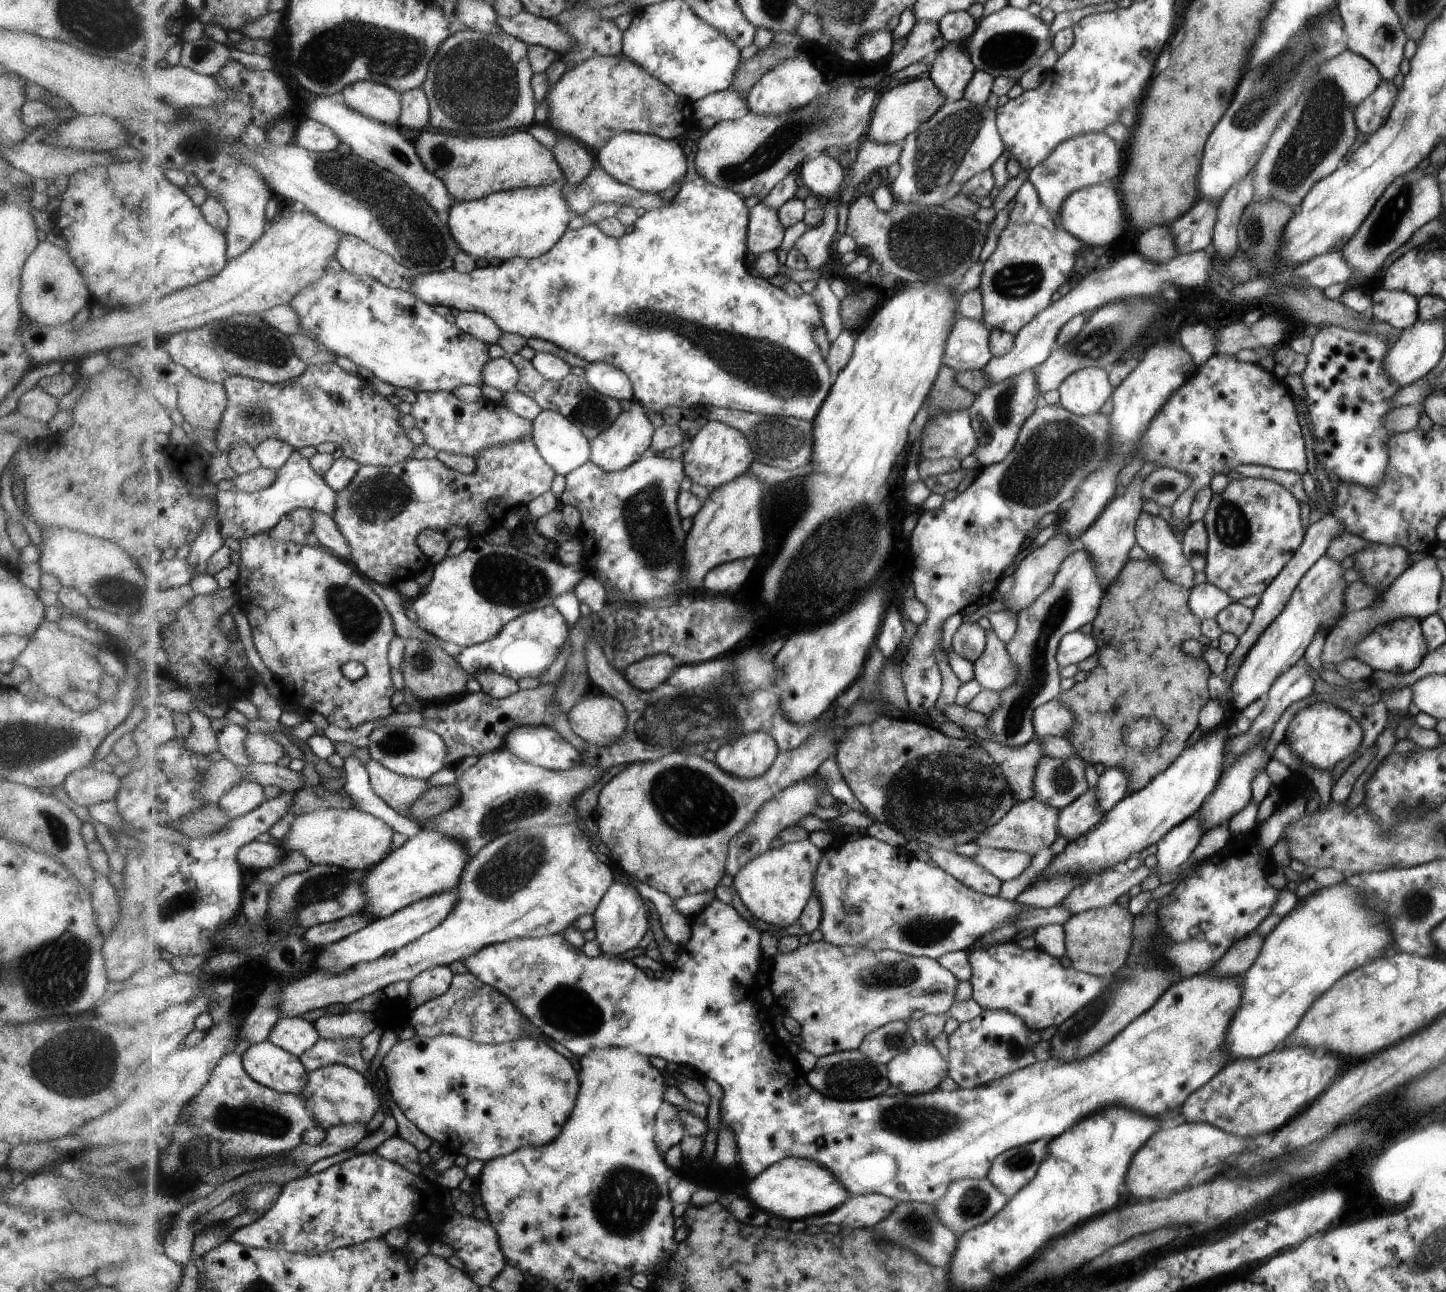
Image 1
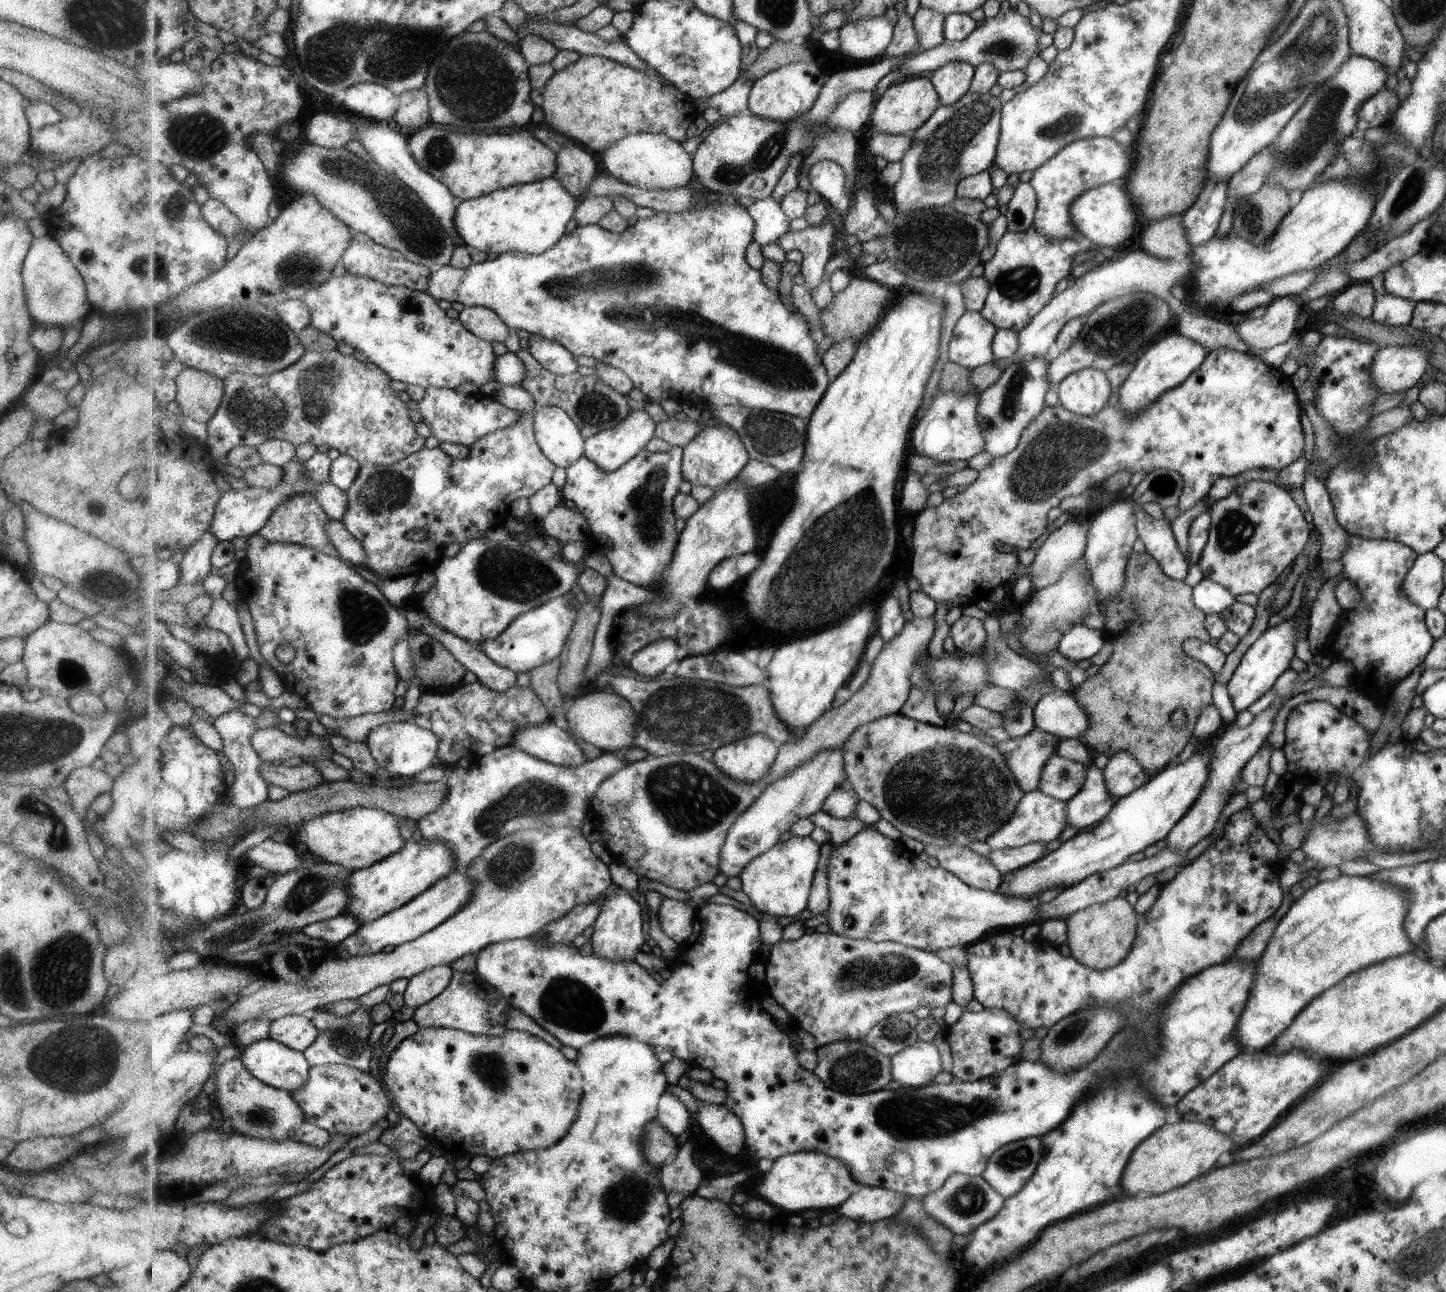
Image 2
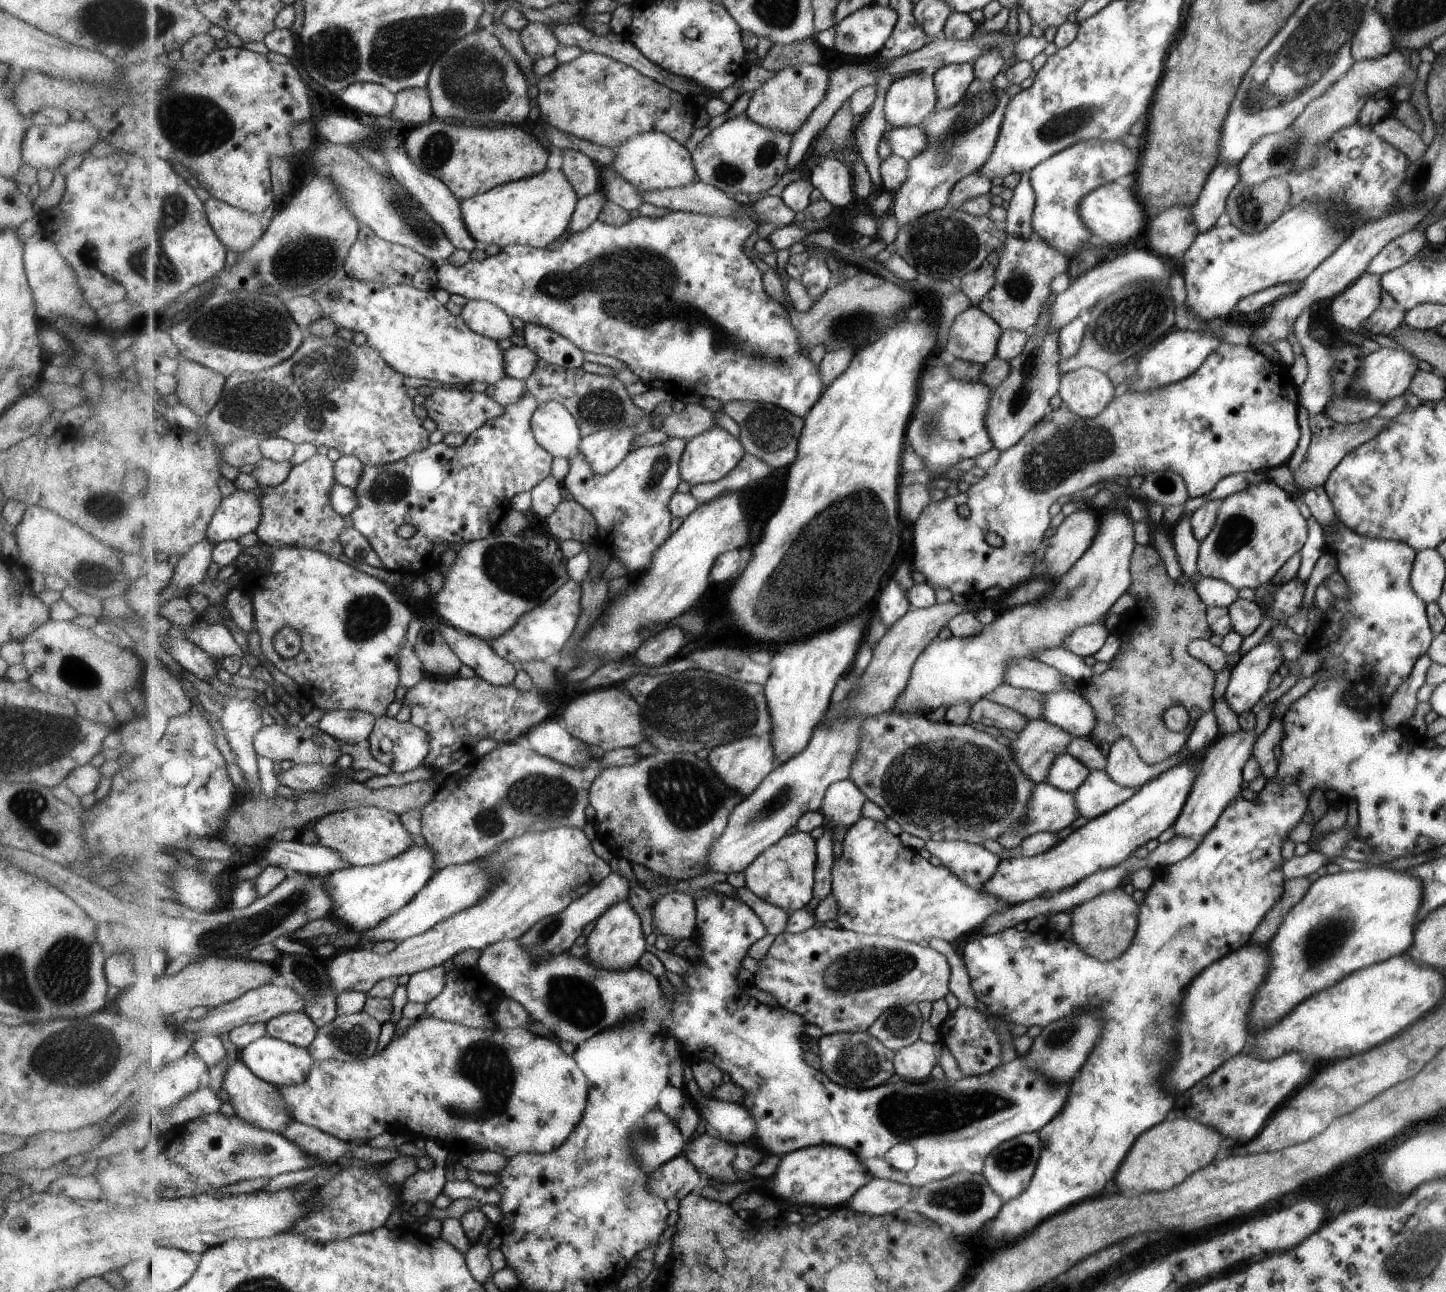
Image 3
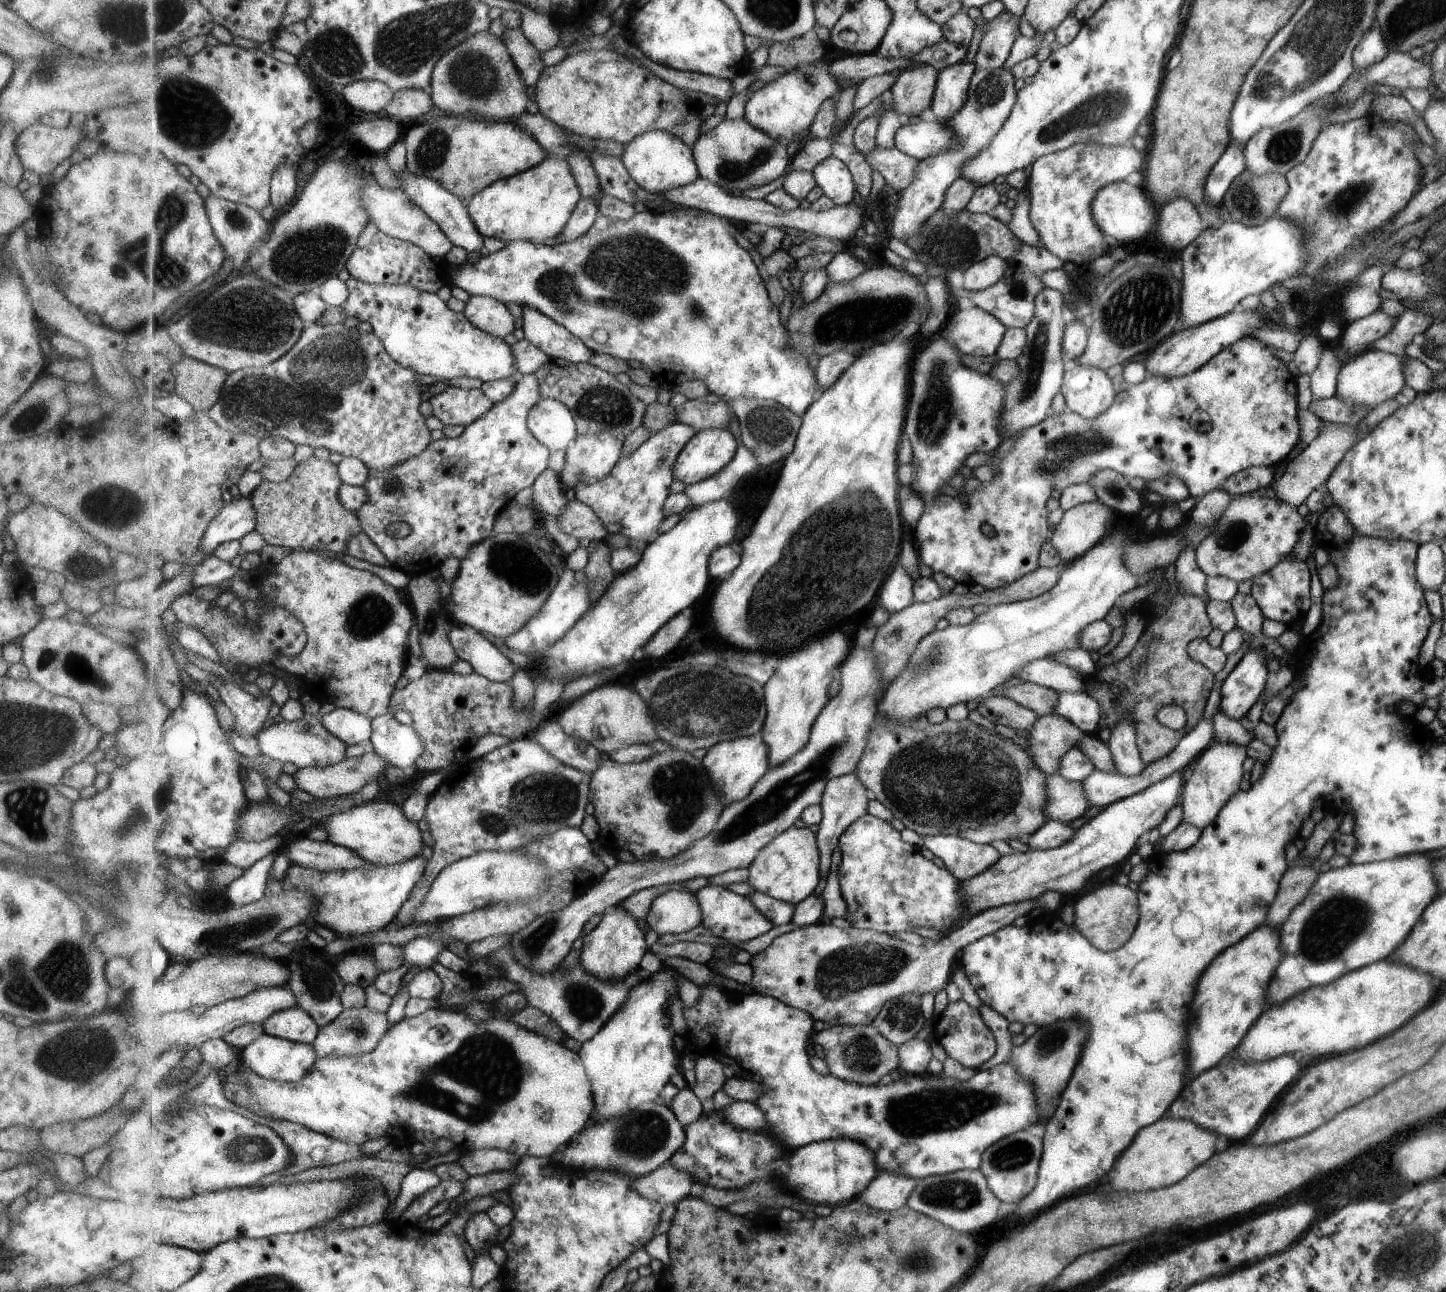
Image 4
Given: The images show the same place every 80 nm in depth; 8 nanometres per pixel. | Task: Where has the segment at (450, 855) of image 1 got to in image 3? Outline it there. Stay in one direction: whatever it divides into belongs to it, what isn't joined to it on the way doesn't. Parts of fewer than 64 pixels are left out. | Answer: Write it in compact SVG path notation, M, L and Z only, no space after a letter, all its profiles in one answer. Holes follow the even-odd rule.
M424 842L415 844L396 859L378 865L349 865L330 874L328 889L337 901L331 916L350 927L352 932L364 933L407 906L433 880L437 871L434 853Z

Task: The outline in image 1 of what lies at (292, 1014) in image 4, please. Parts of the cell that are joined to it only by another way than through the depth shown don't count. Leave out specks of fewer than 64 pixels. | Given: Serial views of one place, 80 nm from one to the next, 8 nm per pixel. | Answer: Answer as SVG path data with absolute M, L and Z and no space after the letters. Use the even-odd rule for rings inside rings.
M281 1017L275 1023L268 1039L277 1046L301 1056L321 1039L321 1035L315 1024L305 1018Z

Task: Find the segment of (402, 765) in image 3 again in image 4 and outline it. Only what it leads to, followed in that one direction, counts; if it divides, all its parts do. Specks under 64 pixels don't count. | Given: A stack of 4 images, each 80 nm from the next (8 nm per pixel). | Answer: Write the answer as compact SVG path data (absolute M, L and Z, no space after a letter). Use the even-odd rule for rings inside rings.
M393 714L379 715L372 720L373 732L370 740L370 746L377 751L380 756L384 756L389 764L407 771L407 768L413 768L414 764L424 751L424 740L421 740L419 734L413 725L404 725L393 716Z

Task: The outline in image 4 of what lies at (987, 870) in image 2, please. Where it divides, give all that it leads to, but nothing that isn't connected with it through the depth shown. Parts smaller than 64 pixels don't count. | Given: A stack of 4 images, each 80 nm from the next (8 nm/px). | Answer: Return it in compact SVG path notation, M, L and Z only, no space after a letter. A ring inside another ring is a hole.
M927 835L923 845L946 864L958 881L985 871L1001 858L990 843L974 843L953 835Z

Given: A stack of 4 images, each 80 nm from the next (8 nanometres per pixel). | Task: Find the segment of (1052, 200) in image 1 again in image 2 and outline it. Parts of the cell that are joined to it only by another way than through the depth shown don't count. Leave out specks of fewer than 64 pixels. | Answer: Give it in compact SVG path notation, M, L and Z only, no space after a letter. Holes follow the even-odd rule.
M1089 137L1066 144L1045 163L1034 171L1028 183L1036 194L1036 209L1032 225L1038 233L1061 242L1075 236L1076 228L1071 222L1070 202L1082 192L1105 183L1115 182L1115 178L1127 176L1131 168L1131 158L1125 146L1117 144L1112 137Z

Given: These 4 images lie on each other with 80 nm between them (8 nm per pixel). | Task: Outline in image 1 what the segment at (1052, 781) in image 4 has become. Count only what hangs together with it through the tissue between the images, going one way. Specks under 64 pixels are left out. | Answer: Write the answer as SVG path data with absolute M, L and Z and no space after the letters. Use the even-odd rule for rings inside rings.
M1026 798L1011 806L1010 810L990 827L987 827L981 835L977 835L973 842L983 848L1001 849L1008 851L1023 851L1034 855L1038 850L1050 846L1057 838L1056 820L1058 810L1049 808L1042 802L1032 798Z

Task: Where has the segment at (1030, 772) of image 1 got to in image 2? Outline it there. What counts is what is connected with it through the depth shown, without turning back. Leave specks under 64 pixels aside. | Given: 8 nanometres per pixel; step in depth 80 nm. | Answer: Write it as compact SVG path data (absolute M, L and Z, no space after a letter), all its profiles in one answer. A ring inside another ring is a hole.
M1033 726L1020 737L1011 737L995 745L1006 758L1008 767L1024 794L1038 788L1043 765L1054 754L1058 740L1054 734Z

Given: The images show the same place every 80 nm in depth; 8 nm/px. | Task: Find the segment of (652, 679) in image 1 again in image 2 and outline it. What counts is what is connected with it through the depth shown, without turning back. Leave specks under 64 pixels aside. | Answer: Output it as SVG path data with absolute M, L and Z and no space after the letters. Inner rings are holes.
M663 638L644 646L629 664L643 676L653 677L661 674L671 662L680 661L685 657L685 650L673 638Z

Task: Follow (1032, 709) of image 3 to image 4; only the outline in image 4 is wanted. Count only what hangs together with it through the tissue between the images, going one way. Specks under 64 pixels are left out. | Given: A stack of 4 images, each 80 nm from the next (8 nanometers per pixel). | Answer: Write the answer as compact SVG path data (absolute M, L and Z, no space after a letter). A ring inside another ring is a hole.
M1023 681L1005 690L1003 697L1007 697L1025 708L1033 709L1035 714L1040 717L1052 712L1058 694L1059 692L1053 689Z

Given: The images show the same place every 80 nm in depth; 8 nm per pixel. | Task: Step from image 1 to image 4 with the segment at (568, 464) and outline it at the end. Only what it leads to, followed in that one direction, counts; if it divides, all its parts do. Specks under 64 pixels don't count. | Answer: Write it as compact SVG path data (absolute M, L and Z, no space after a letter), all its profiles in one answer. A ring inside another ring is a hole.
M541 399L530 410L527 419L531 432L552 452L569 450L579 434L574 413L557 399Z

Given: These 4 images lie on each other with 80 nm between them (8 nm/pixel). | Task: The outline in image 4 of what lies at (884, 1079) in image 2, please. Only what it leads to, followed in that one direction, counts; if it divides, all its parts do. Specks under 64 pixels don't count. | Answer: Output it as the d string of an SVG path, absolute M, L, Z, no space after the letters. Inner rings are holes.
M835 1025L815 1033L812 1040L814 1046L823 1048L824 1060L828 1062L831 1074L844 1081L860 1085L875 1085L885 1074L900 1070L900 1046L883 1036L875 1025Z

